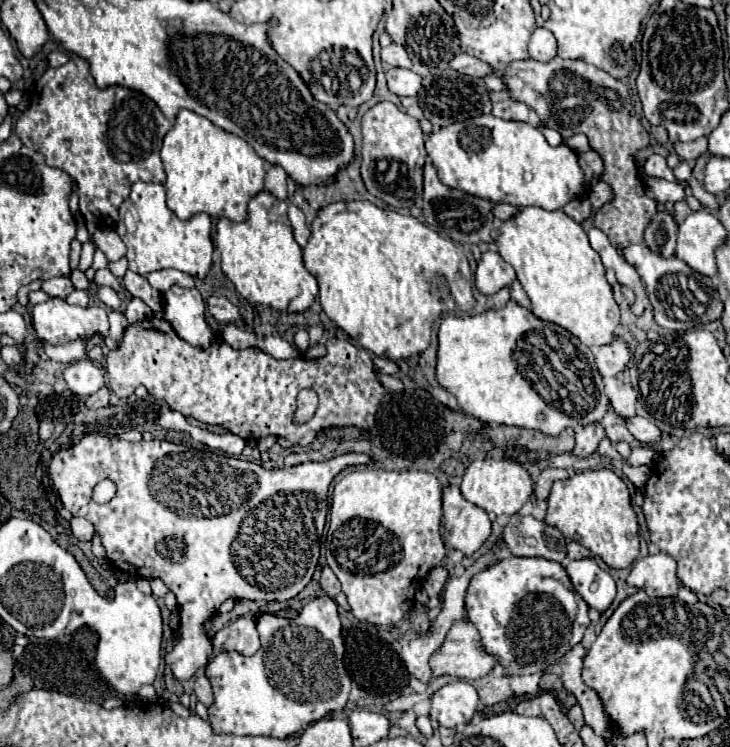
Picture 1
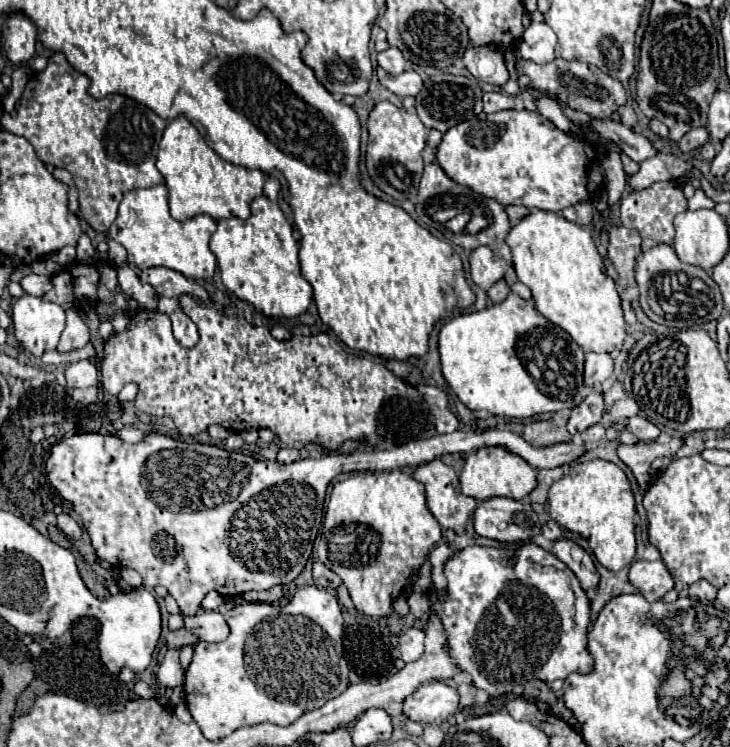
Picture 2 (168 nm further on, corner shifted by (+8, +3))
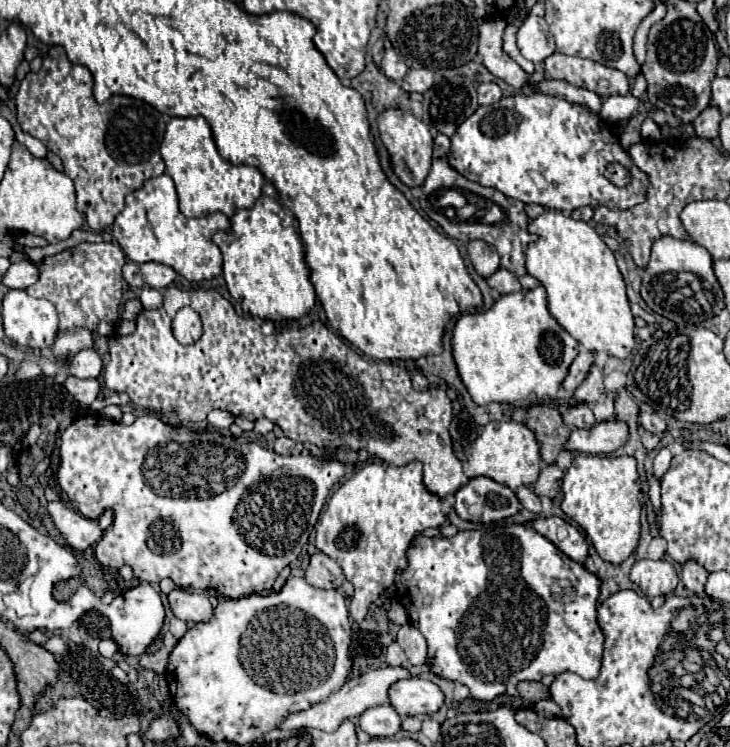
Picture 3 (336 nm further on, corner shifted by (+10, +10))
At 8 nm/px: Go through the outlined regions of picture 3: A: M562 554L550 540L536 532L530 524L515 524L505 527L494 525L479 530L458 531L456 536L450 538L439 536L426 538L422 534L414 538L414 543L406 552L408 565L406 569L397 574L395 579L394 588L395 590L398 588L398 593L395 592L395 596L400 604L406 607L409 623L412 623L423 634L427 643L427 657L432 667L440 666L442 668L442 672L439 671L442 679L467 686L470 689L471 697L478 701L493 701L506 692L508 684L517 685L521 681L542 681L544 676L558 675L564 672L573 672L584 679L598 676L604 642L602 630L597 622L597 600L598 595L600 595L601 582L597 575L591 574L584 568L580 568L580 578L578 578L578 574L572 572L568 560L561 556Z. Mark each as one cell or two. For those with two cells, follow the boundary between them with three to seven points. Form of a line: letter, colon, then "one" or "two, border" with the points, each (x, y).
A: one

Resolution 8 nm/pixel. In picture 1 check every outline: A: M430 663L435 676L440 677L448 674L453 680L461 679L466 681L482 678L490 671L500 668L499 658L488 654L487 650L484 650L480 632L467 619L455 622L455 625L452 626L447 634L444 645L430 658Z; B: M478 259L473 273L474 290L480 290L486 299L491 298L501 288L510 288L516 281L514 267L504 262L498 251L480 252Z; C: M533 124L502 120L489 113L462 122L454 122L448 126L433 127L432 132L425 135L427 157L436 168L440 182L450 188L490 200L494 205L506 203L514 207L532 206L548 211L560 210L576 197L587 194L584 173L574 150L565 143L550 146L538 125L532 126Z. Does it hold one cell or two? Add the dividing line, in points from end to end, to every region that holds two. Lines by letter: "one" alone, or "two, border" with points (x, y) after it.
A: one
B: one
C: one

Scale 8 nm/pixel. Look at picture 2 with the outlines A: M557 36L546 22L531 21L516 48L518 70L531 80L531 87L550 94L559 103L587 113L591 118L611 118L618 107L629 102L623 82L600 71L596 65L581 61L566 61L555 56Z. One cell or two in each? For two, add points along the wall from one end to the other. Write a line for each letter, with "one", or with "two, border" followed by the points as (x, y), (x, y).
A: two, border (555, 57), (541, 64), (519, 59)

